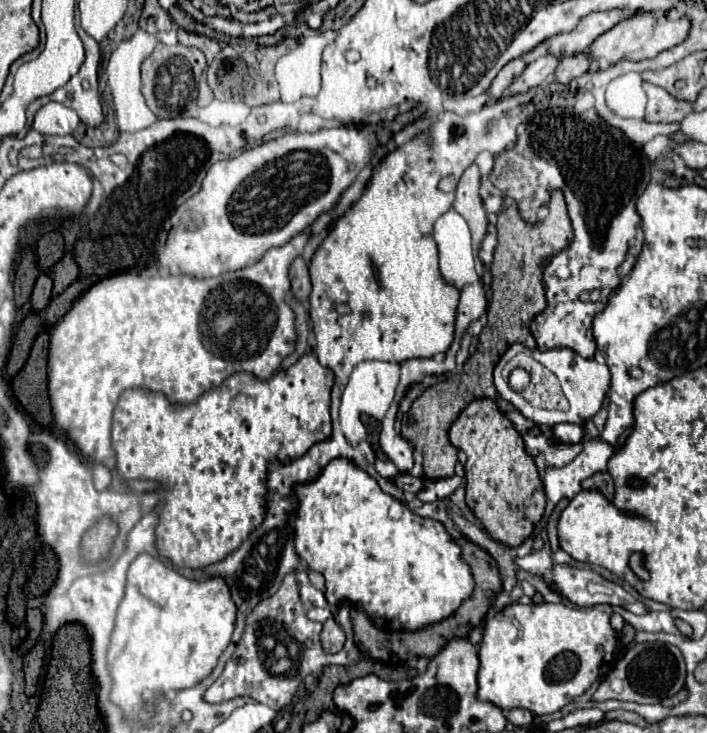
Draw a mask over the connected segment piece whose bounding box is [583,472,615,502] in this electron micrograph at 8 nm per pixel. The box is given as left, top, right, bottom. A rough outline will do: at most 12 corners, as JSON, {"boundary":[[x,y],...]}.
{"boundary":[[609,472],[587,478],[585,490],[601,492],[609,502],[615,494]]}

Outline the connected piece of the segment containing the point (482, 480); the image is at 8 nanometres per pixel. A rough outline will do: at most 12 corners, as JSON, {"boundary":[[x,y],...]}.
{"boundary":[[489,398],[449,430],[467,504],[517,548],[541,522],[535,460]]}

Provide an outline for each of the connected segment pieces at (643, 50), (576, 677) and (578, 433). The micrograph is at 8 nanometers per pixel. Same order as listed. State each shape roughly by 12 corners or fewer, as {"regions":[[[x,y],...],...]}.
{"regions":[[[635,14],[585,50],[609,66],[655,58],[687,38],[689,20]],[[511,604],[477,698],[553,714],[607,676],[611,606]],[[557,424],[551,428],[553,440],[579,444],[585,428],[579,424]]]}

